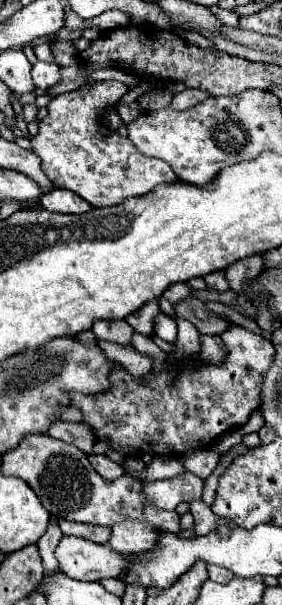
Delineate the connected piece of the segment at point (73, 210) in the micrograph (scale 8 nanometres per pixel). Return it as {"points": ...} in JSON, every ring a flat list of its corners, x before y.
{"points":[[55,188,43,194,41,206,49,212,59,212,59,214,83,214,91,210,91,204,85,202,81,196,77,196,71,190,61,190,61,188]]}

